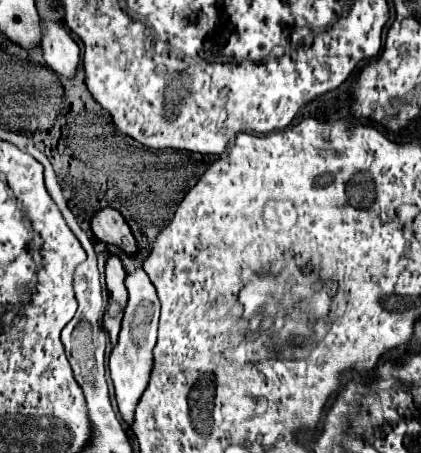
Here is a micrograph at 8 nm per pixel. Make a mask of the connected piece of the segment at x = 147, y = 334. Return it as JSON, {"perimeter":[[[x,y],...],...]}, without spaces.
{"perimeter":[[[136,269],[134,273],[130,273],[126,277],[126,287],[130,293],[130,301],[122,319],[122,331],[118,337],[118,345],[112,349],[110,355],[110,377],[114,383],[114,391],[116,391],[116,403],[118,403],[118,411],[122,415],[122,419],[132,425],[134,421],[134,409],[144,393],[144,389],[148,387],[150,381],[150,373],[154,367],[154,355],[152,349],[156,345],[156,337],[158,337],[158,315],[160,315],[160,301],[156,297],[156,289],[150,283],[148,275],[144,273],[144,269]]]}

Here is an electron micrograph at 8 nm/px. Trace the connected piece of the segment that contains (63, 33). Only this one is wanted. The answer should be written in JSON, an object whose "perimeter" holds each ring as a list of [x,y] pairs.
{"perimeter":[[[42,23],[42,51],[50,69],[66,79],[76,77],[80,47],[60,23]]]}

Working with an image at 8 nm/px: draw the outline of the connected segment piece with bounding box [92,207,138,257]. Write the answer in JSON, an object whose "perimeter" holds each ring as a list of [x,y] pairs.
{"perimeter":[[[102,209],[92,217],[92,231],[94,235],[108,245],[116,245],[122,249],[128,257],[134,257],[138,253],[138,243],[124,221],[124,217],[116,209]]]}

